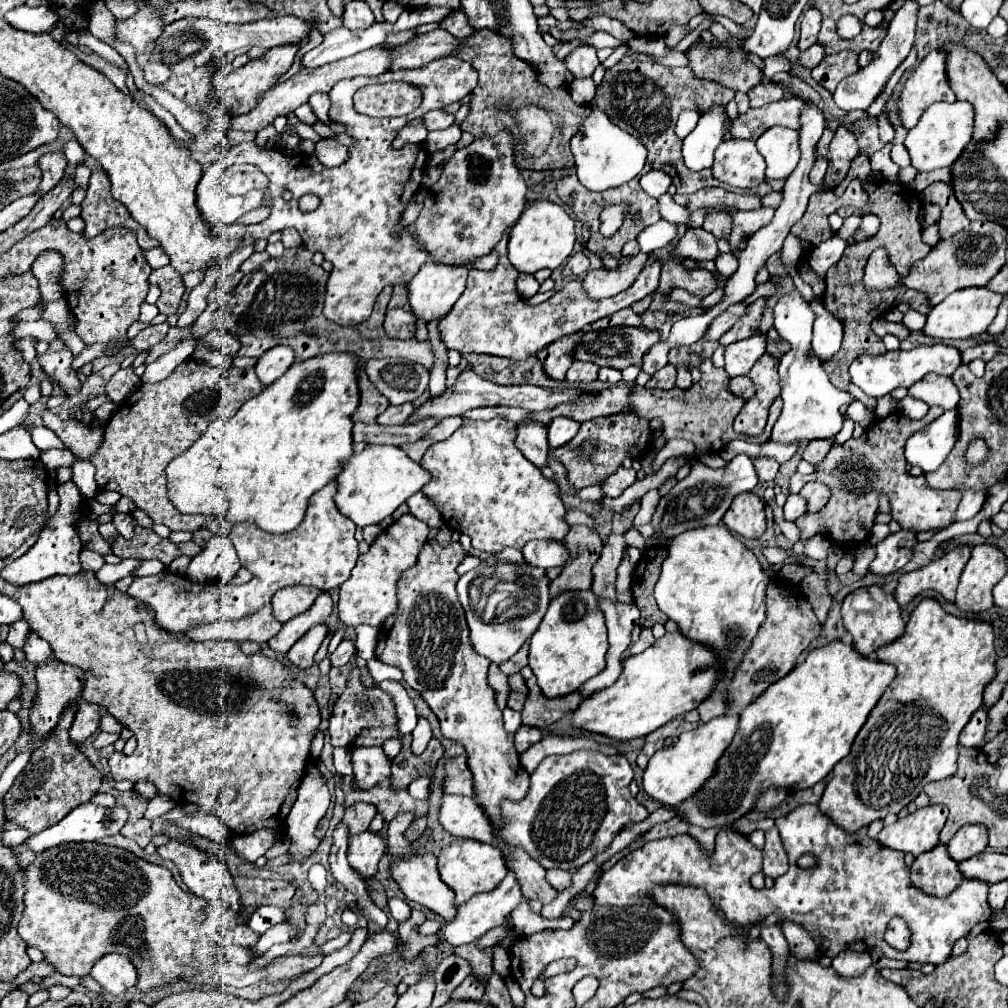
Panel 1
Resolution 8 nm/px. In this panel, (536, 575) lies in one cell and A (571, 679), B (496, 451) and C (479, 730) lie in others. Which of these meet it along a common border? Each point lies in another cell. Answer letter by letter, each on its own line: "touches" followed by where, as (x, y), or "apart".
A: touches (540, 621)
B: touches (507, 548)
C: touches (468, 625)

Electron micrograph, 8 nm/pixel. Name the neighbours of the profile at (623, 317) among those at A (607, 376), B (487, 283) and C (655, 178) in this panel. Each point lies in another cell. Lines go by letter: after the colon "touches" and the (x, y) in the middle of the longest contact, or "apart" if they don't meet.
A: apart
B: touches (610, 315)
C: apart

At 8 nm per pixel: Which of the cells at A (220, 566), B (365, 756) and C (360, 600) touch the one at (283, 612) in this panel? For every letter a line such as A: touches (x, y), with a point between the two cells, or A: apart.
A: apart
B: apart
C: apart

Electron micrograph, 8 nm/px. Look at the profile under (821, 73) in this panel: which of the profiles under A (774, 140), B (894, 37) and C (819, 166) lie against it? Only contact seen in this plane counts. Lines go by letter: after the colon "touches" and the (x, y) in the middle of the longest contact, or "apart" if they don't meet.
A: apart
B: touches (845, 77)
C: apart

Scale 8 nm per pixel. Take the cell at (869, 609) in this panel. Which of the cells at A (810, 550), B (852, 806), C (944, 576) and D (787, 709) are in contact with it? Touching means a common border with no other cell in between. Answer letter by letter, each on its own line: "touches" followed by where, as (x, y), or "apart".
A: apart
B: touches (892, 641)
C: touches (897, 601)
D: touches (859, 653)

